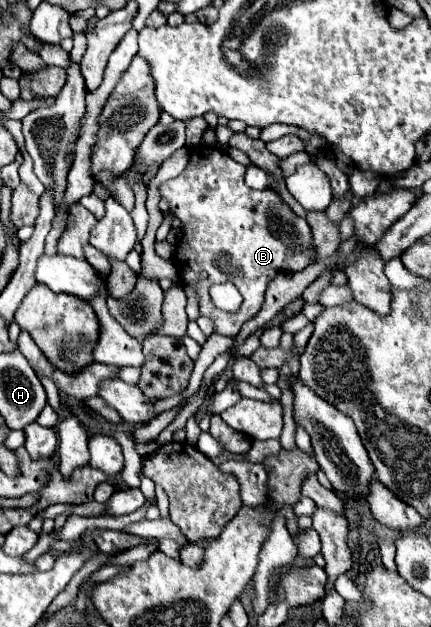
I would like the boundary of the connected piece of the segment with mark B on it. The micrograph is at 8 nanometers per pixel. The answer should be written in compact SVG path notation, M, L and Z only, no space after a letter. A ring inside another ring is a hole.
M198 146L198 150L190 152L190 162L184 168L184 172L160 186L162 196L170 204L170 212L182 222L184 226L184 238L180 240L176 254L172 262L176 264L184 284L198 284L200 294L200 314L210 316L216 324L216 332L222 336L236 336L242 328L242 324L250 318L254 318L264 302L264 288L266 284L282 270L300 272L308 264L316 260L316 250L312 242L312 230L308 222L300 216L296 216L282 198L266 188L266 190L252 190L244 182L246 166L234 162L226 152L214 146ZM200 272L206 272L206 278L200 278ZM220 282L232 282L238 284L238 292L242 294L242 304L238 312L224 312L212 304L210 298L210 286Z

